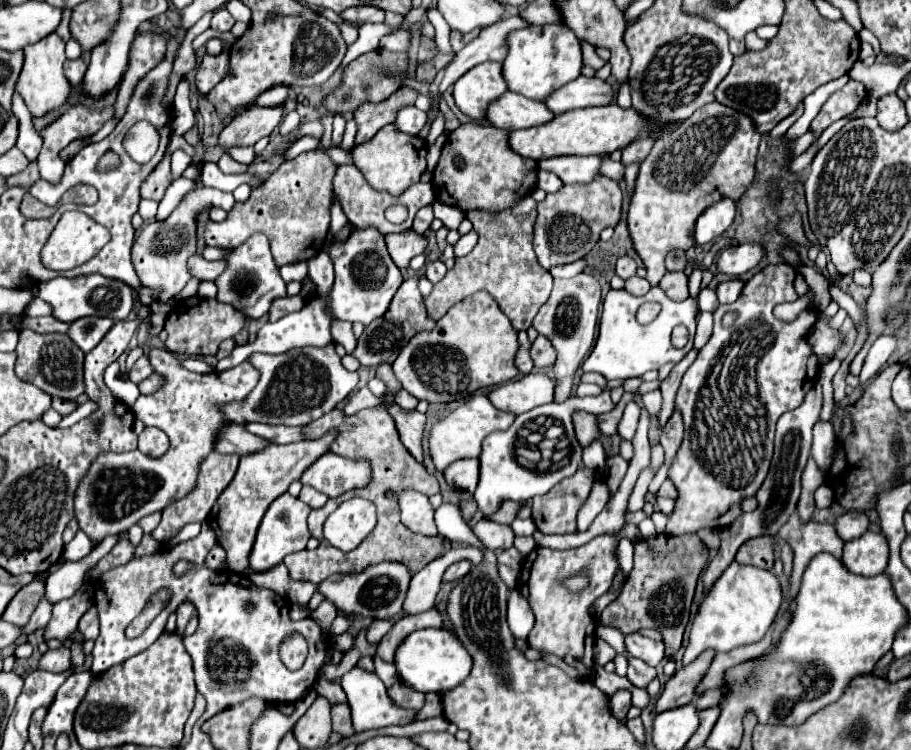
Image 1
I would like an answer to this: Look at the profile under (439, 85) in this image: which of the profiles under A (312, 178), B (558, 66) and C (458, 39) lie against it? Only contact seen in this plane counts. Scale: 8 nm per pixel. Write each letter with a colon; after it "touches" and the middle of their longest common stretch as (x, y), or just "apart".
A: apart
B: touches (506, 38)
C: touches (468, 42)

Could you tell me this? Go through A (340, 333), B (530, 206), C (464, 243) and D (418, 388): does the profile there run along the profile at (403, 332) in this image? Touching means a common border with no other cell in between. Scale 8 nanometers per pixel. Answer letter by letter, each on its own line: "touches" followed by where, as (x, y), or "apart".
A: touches (355, 346)
B: touches (426, 311)
C: apart
D: touches (415, 335)

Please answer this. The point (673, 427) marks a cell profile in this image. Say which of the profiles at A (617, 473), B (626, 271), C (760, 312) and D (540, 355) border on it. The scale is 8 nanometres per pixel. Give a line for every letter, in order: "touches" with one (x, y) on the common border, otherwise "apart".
A: apart
B: apart
C: touches (682, 436)
D: apart

